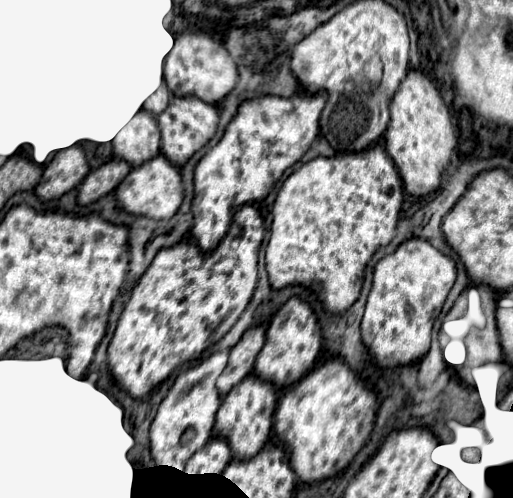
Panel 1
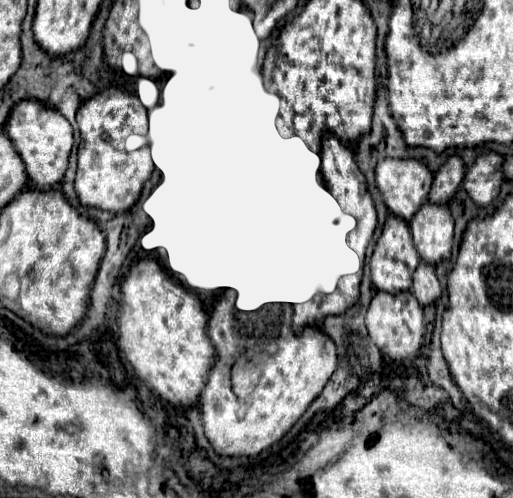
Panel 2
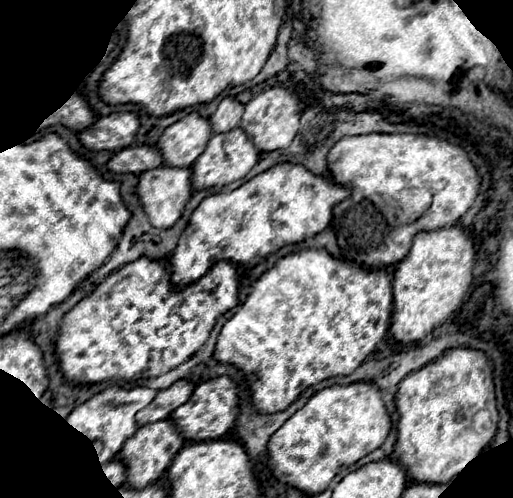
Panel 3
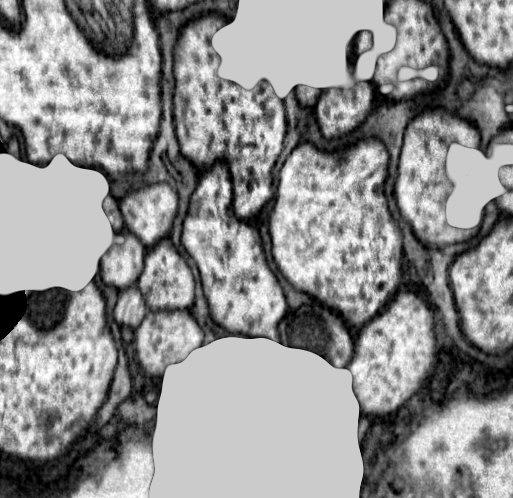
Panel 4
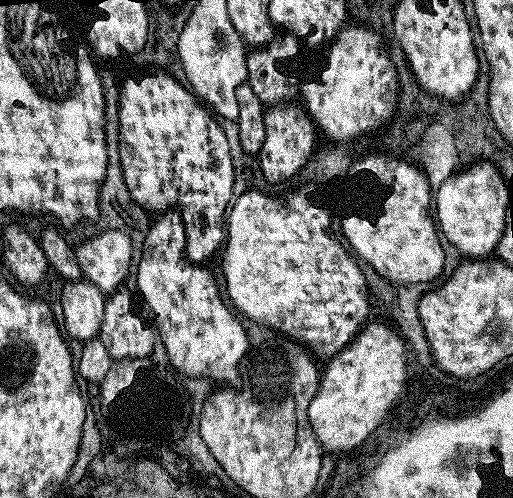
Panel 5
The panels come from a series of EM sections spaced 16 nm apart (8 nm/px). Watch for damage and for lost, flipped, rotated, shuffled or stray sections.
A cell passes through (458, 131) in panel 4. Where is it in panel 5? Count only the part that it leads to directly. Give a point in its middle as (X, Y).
(389, 230)

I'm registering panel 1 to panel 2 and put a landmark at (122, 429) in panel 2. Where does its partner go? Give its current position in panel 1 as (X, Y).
(477, 72)

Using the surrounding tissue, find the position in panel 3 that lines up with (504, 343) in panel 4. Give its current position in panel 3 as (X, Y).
(487, 373)

